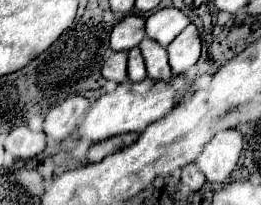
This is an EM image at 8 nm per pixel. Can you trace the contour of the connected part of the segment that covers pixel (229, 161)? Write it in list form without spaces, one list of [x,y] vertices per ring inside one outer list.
[[[237,129],[219,131],[195,159],[209,183],[225,183],[233,173],[243,149],[243,135]]]

